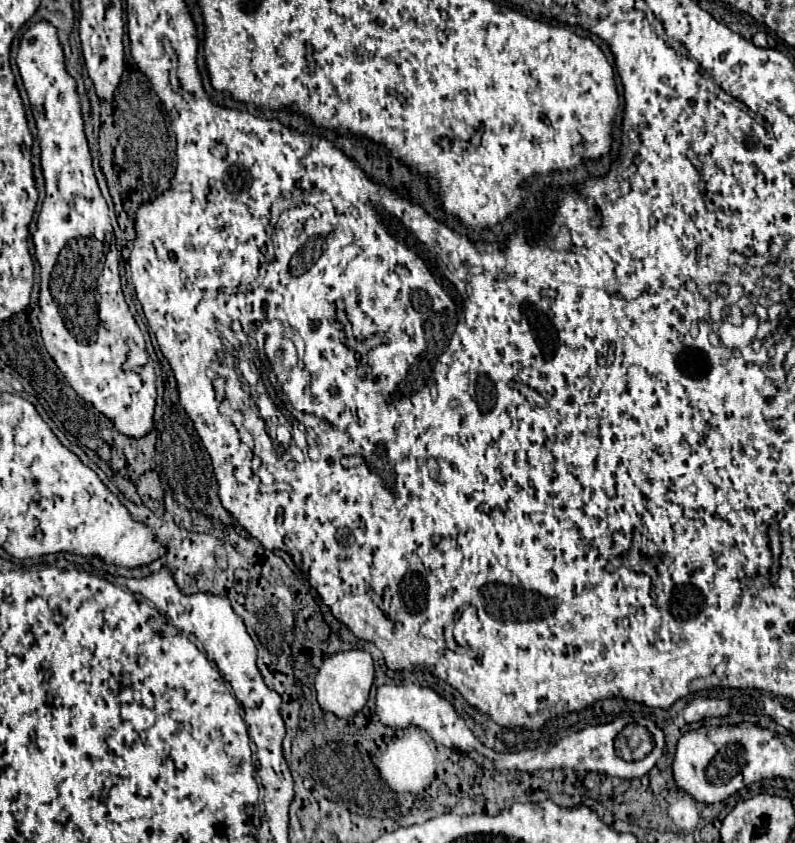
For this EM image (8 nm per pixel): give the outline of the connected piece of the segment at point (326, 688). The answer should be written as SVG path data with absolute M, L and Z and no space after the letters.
M352 649L352 651L336 653L336 655L324 659L322 667L316 673L314 687L318 693L318 703L324 711L330 711L338 717L352 717L354 713L358 713L366 705L372 683L374 683L372 655L362 649Z

